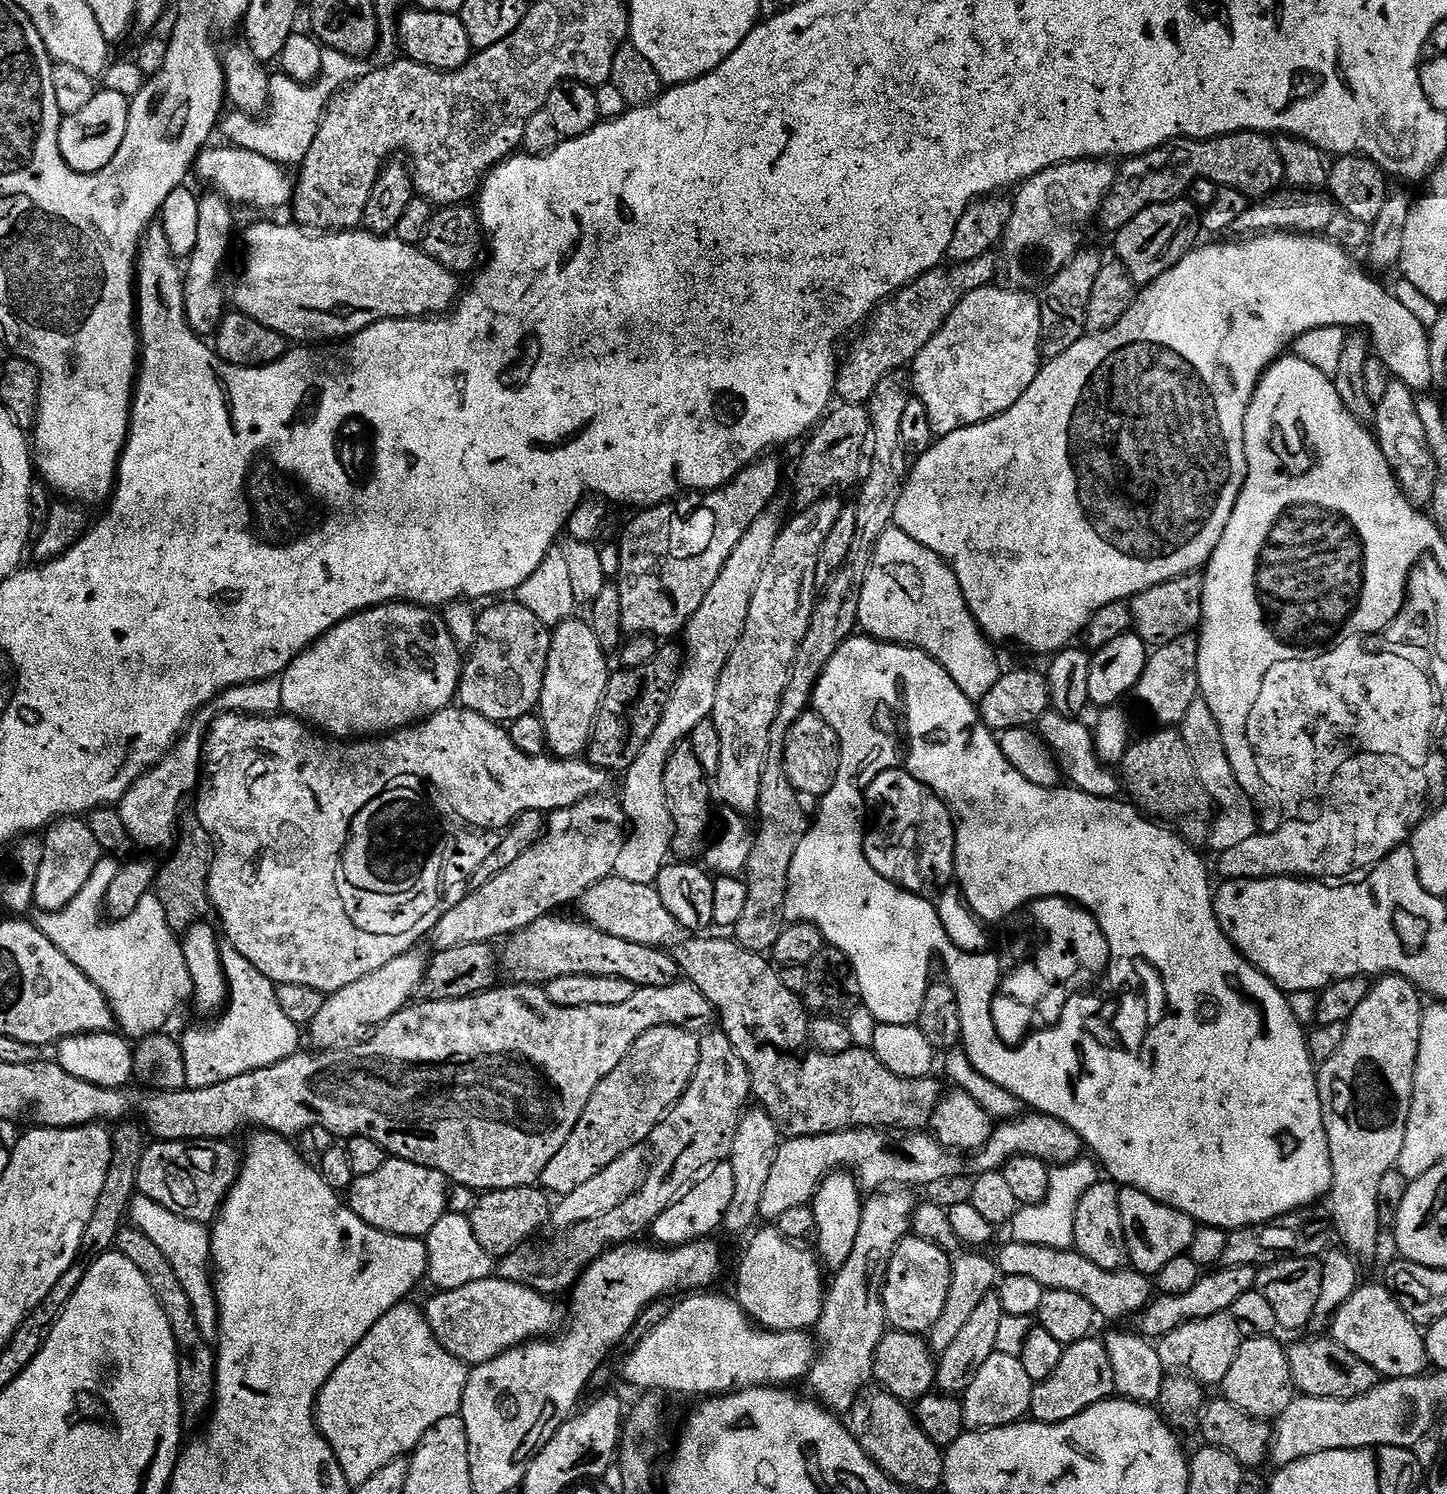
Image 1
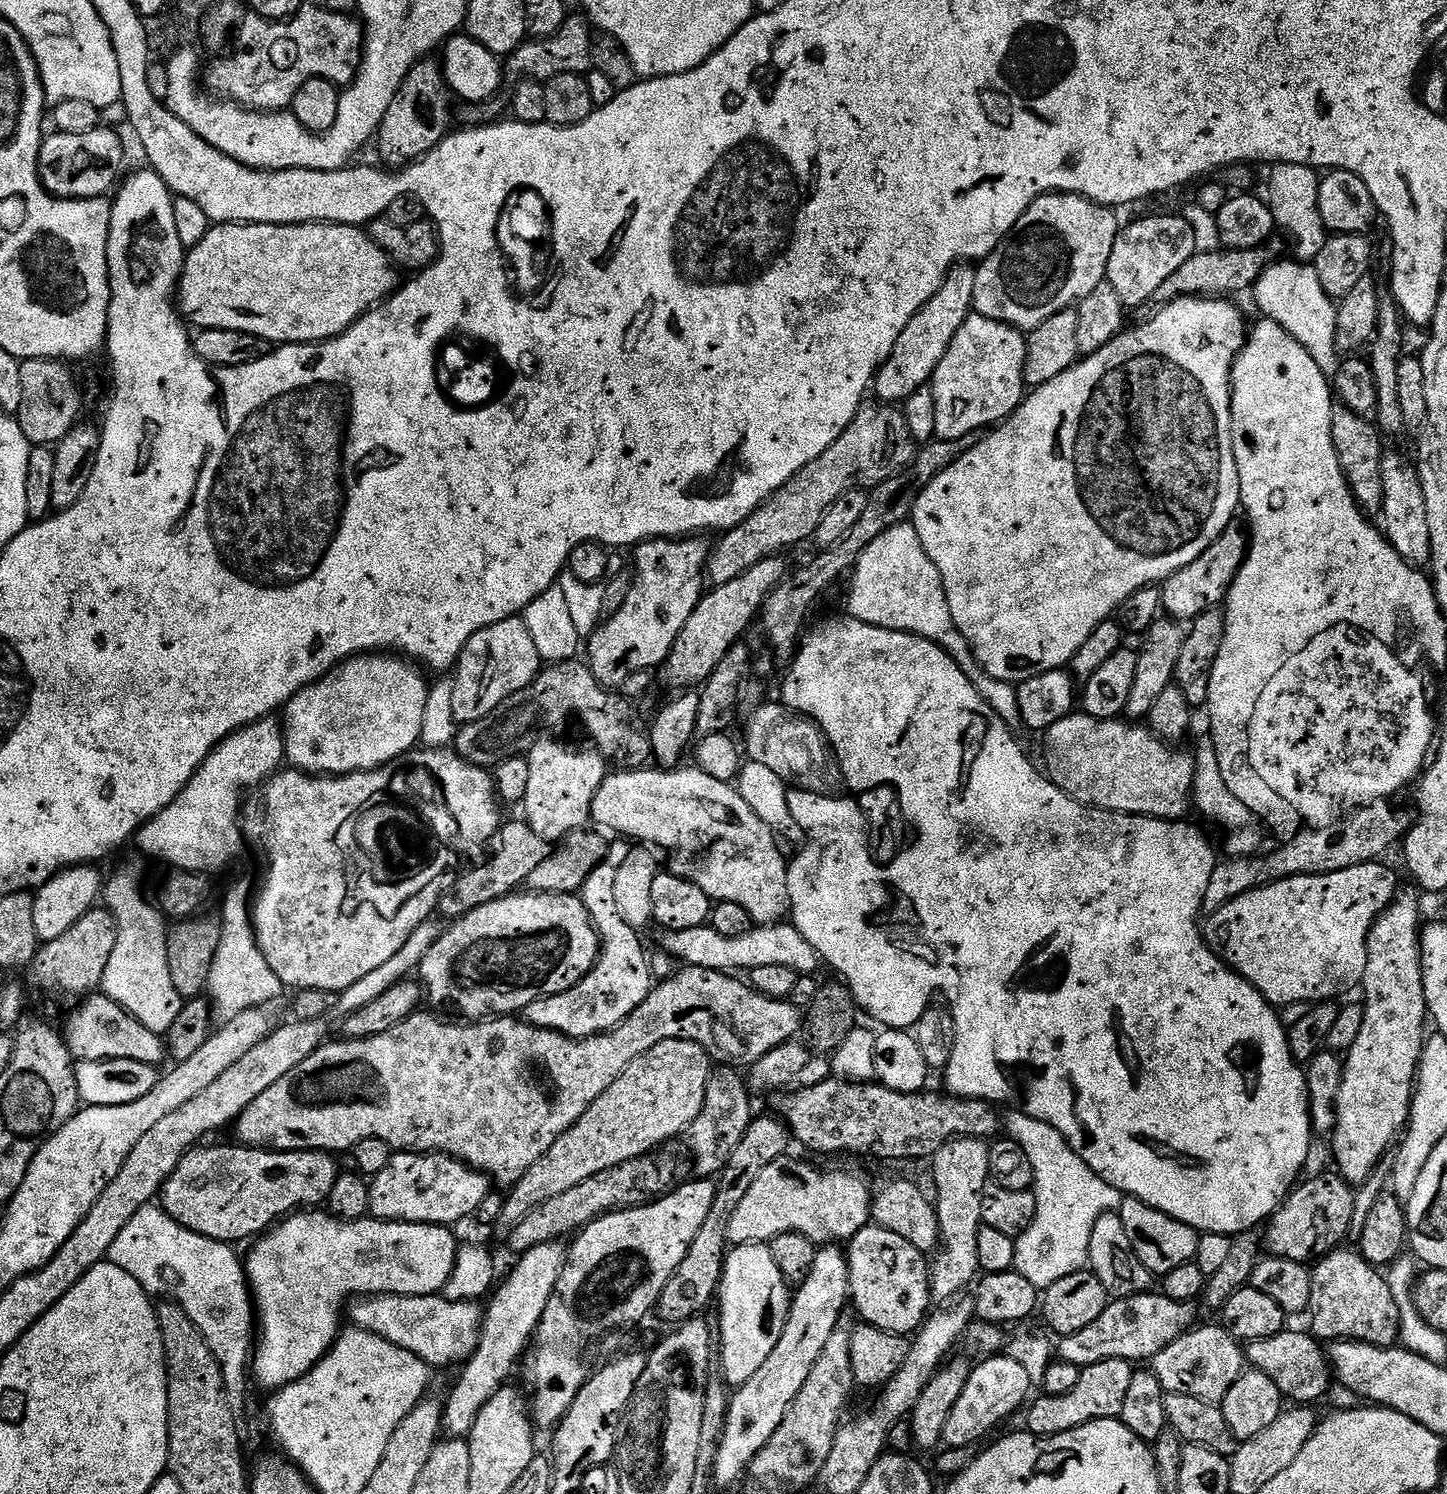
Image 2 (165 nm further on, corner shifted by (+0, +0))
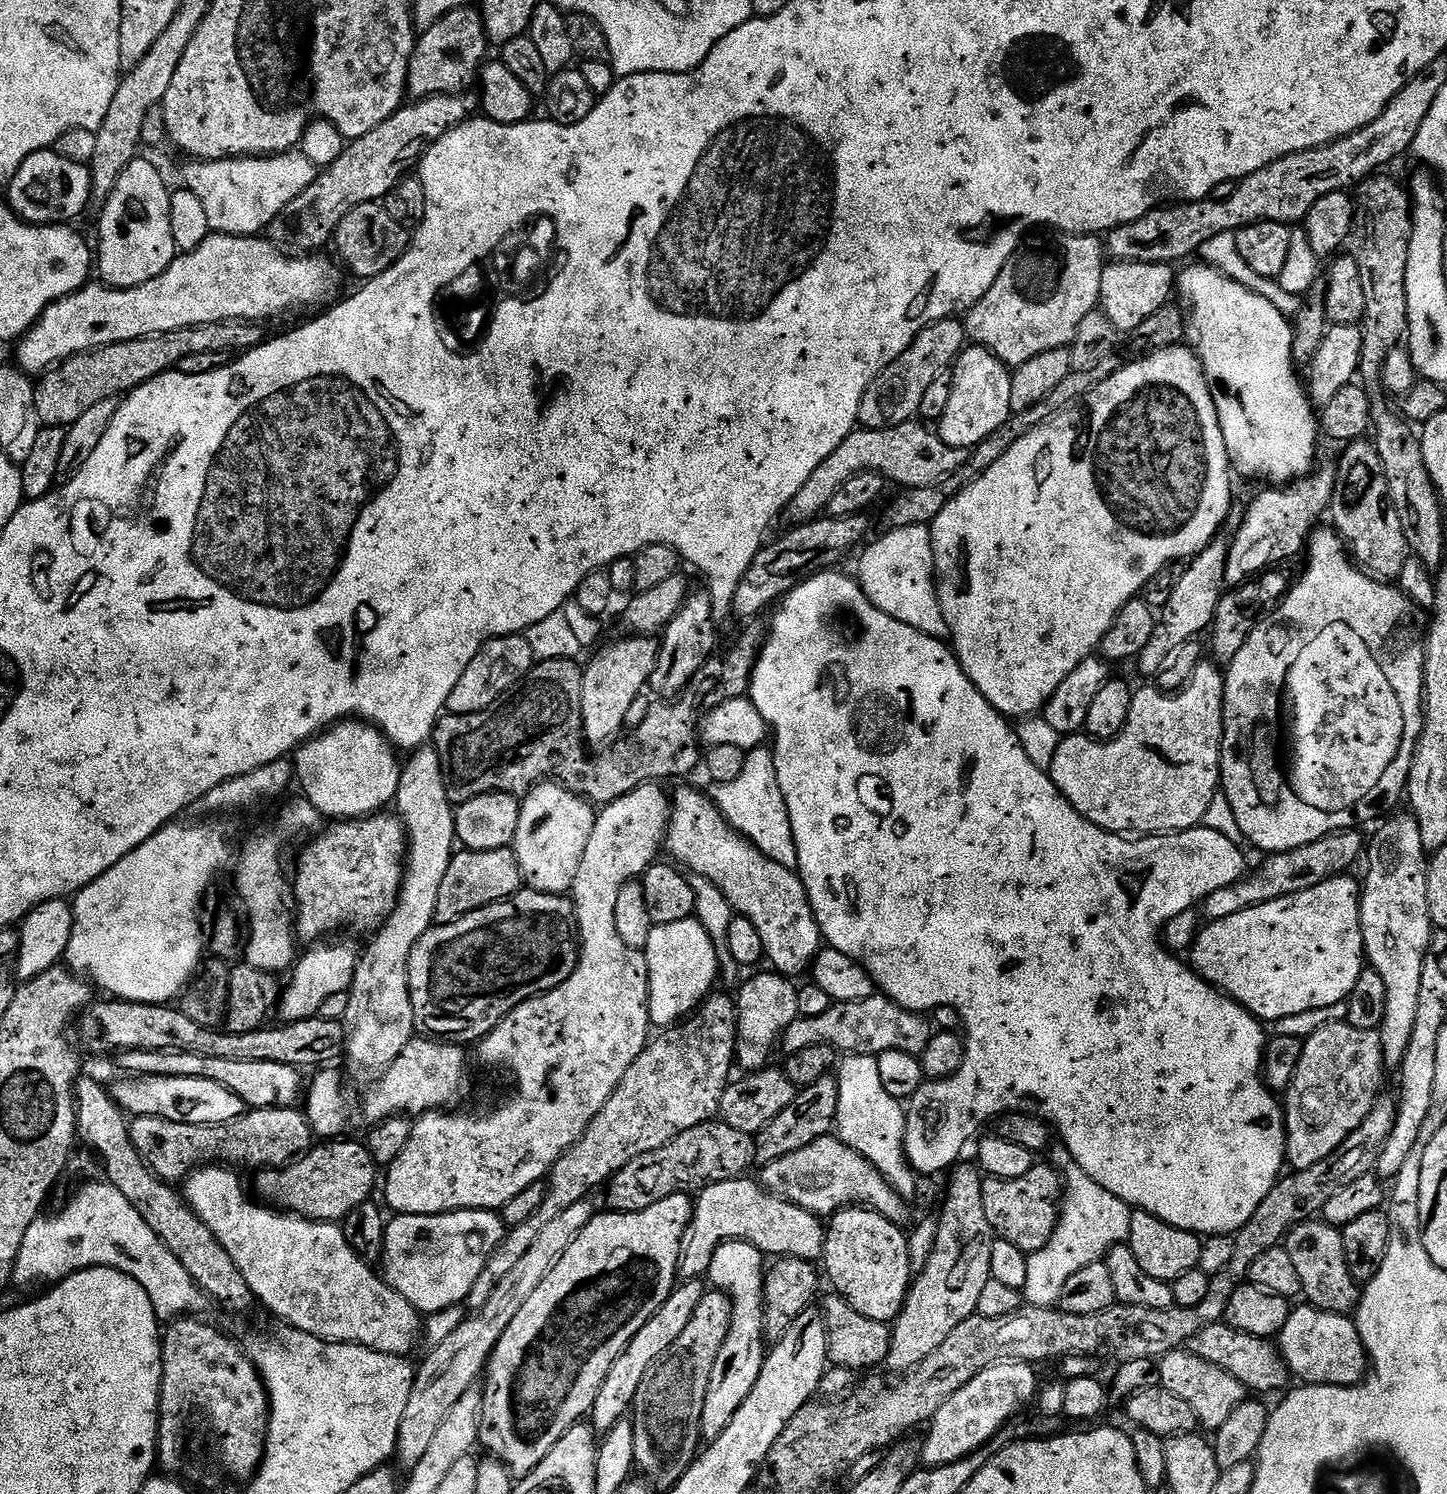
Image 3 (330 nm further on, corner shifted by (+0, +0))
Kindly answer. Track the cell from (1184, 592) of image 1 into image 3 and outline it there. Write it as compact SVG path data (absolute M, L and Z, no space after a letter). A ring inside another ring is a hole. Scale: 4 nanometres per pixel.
M1317 467L1315 471L1301 476L1287 486L1268 486L1252 500L1252 505L1244 512L1232 544L1227 545L1224 557L1224 579L1229 585L1239 586L1257 574L1271 569L1279 560L1296 556L1305 551L1306 543L1313 531L1316 519L1329 511L1332 491L1336 481L1335 467Z

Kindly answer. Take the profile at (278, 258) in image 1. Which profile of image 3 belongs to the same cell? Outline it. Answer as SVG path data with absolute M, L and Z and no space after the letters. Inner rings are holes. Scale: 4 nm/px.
M210 234L193 252L177 255L165 272L145 284L113 288L103 282L89 282L77 292L55 300L20 337L15 345L15 363L25 374L43 374L57 362L81 352L158 332L223 320L265 322L271 316L303 308L327 309L341 299L341 269L320 255L324 254L285 254L267 239L256 236Z

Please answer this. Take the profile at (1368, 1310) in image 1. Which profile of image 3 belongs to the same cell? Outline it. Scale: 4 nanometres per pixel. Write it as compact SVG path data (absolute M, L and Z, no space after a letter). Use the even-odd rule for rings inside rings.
M1313 1218L1296 1225L1286 1237L1286 1247L1298 1270L1300 1290L1311 1307L1321 1312L1348 1314L1360 1303L1361 1285L1350 1274L1344 1249L1344 1233L1333 1224Z

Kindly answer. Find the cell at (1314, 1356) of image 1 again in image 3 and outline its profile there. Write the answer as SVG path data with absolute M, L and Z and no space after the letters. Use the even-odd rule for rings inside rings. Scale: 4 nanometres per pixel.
M1227 1322L1206 1326L1206 1330L1188 1341L1186 1348L1195 1356L1226 1370L1226 1374L1238 1378L1249 1393L1264 1394L1260 1392L1276 1392L1279 1388L1289 1387L1288 1364L1281 1356L1279 1347L1271 1339L1234 1330Z

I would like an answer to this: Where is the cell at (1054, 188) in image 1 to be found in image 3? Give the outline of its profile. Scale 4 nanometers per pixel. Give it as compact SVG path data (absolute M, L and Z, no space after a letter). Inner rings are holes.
M1044 230L1041 232L1044 232L1041 236L1029 235L1027 238L1021 239L1019 243L1017 243L1016 247L1012 249L1012 257L1008 259L1006 266L1002 266L1002 270L998 274L998 278L994 278L994 286L990 286L990 290L986 290L986 294L977 304L974 304L971 308L967 309L966 315L962 320L967 339L971 341L973 345L993 352L993 354L995 354L1003 364L1008 365L1009 369L1012 370L1021 368L1026 362L1030 362L1030 358L1034 358L1046 350L1052 350L1054 348L1068 348L1074 337L1076 337L1078 322L1082 322L1082 318L1084 318L1086 314L1097 311L1100 303L1102 270L1106 263L1106 248L1102 243L1101 237L1096 234L1057 232L1055 230Z

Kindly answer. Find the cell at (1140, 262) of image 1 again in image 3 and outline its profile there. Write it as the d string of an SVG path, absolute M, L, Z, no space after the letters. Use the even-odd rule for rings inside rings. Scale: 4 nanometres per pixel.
M1138 260L1105 263L1102 270L1102 290L1099 307L1110 318L1117 333L1131 334L1158 309L1165 307L1174 296L1174 270L1172 264L1147 264Z

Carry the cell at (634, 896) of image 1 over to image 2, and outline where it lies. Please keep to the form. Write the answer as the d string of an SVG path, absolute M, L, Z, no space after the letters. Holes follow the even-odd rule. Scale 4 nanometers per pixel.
M791 922L754 926L738 938L726 938L726 934L718 934L718 930L710 926L680 929L677 932L668 930L663 935L663 951L677 961L684 960L680 962L694 968L731 973L736 970L732 968L751 970L758 966L790 966L797 974L812 974L817 971L815 968L822 964L814 946L806 942L804 935Z

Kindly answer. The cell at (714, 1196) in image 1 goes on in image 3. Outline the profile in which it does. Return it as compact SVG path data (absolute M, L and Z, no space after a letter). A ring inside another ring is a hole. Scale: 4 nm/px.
M674 1194L670 1198L662 1198L662 1202L654 1202L654 1206L641 1212L601 1211L584 1227L582 1234L578 1234L578 1238L574 1238L574 1242L566 1250L566 1254L562 1254L562 1258L558 1258L558 1262L549 1270L546 1278L542 1278L538 1290L534 1290L534 1294L530 1294L530 1298L526 1298L526 1306L522 1306L522 1310L518 1310L514 1322L510 1322L510 1326L506 1326L498 1346L494 1346L492 1356L488 1360L488 1367L482 1376L484 1397L482 1398L478 1444L481 1449L484 1447L488 1451L485 1453L489 1457L499 1460L513 1477L523 1478L532 1472L534 1466L538 1466L538 1462L542 1462L542 1458L546 1458L546 1454L550 1454L550 1450L558 1442L558 1438L562 1438L562 1434L566 1434L566 1430L581 1423L591 1413L594 1398L598 1398L598 1390L602 1390L602 1382L606 1382L606 1374L610 1374L610 1366L614 1366L614 1362L624 1353L626 1346L634 1338L634 1334L638 1334L638 1330L642 1330L642 1326L646 1326L646 1322L650 1322L652 1315L659 1310L662 1302L666 1302L666 1298L672 1293L678 1283L680 1249L684 1246L684 1235L688 1232L688 1224L692 1220L693 1207L694 1200L691 1195Z

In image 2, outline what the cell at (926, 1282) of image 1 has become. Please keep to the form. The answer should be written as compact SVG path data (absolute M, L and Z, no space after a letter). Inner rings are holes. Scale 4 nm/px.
M879 1226L863 1228L856 1237L847 1241L846 1255L850 1274L850 1300L854 1308L856 1304L857 1310L860 1311L859 1319L865 1324L874 1324L899 1336L915 1333L934 1304L929 1257L915 1249L910 1242L906 1242L901 1235L894 1234L893 1230Z

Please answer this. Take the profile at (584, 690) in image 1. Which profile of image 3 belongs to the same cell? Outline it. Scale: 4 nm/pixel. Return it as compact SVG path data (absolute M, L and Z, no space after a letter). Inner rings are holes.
M541 782L523 797L514 851L523 883L533 892L564 894L571 889L594 830L597 809L564 785Z

